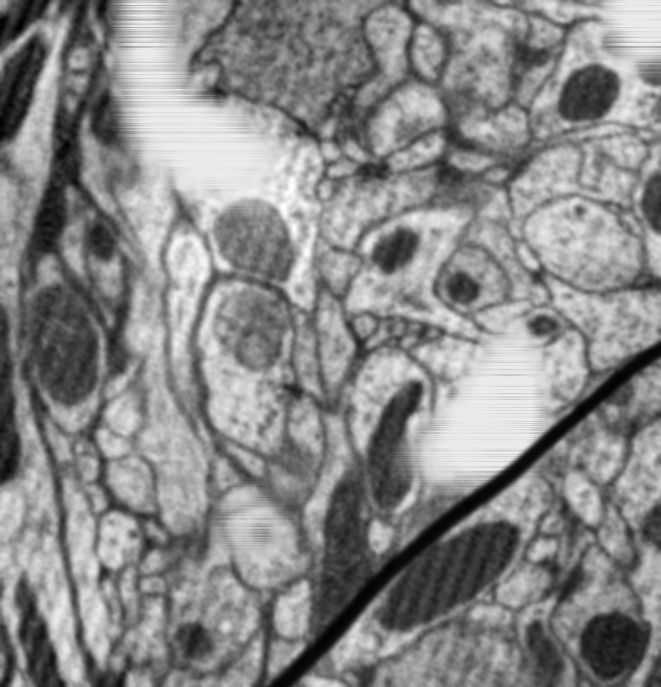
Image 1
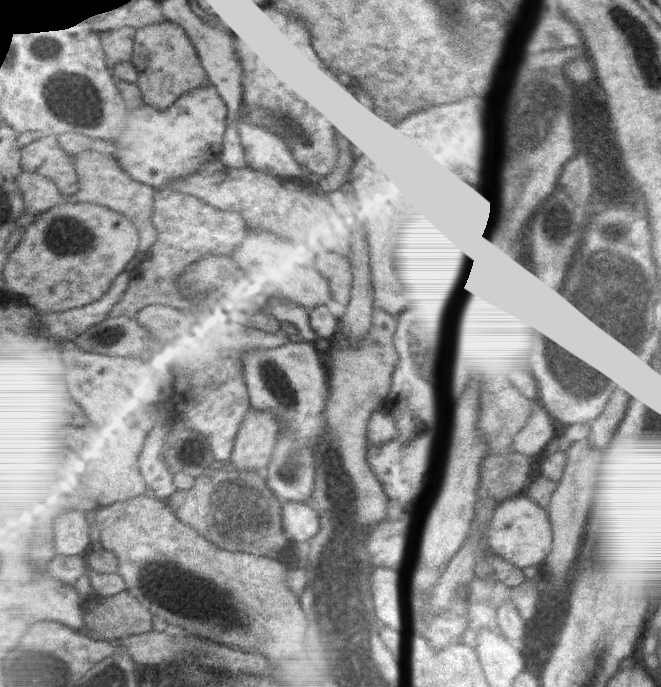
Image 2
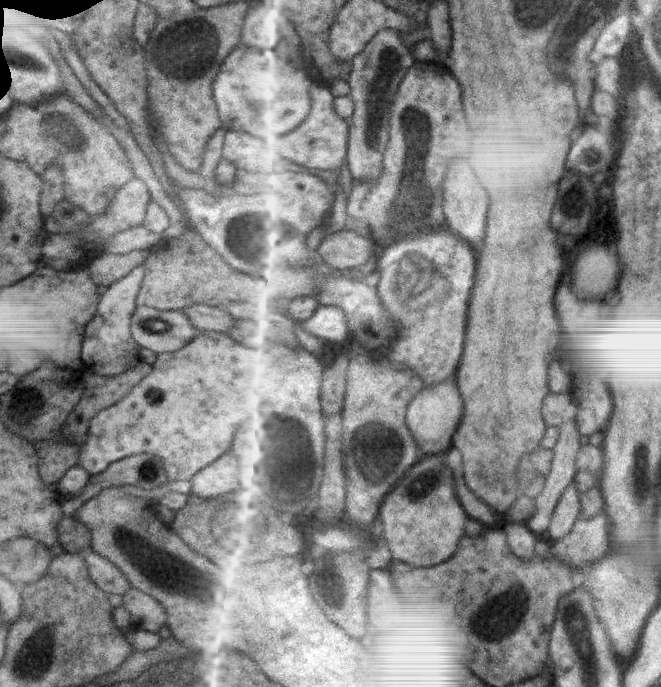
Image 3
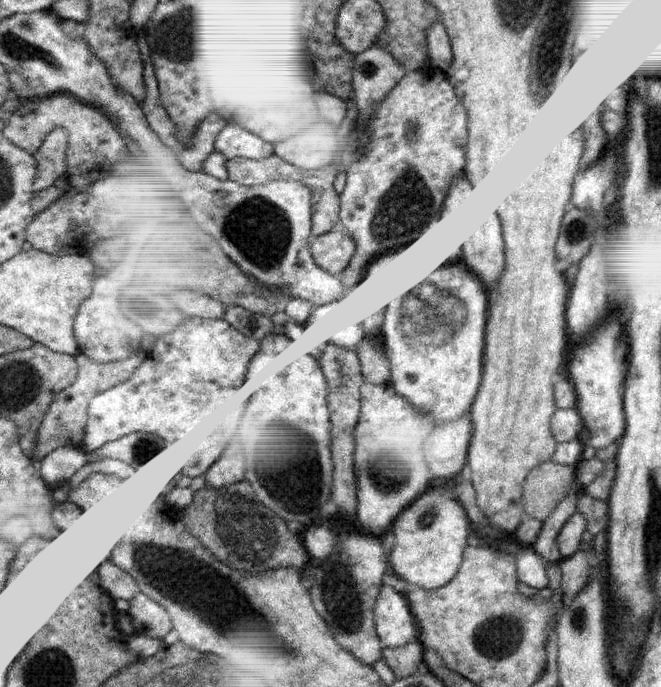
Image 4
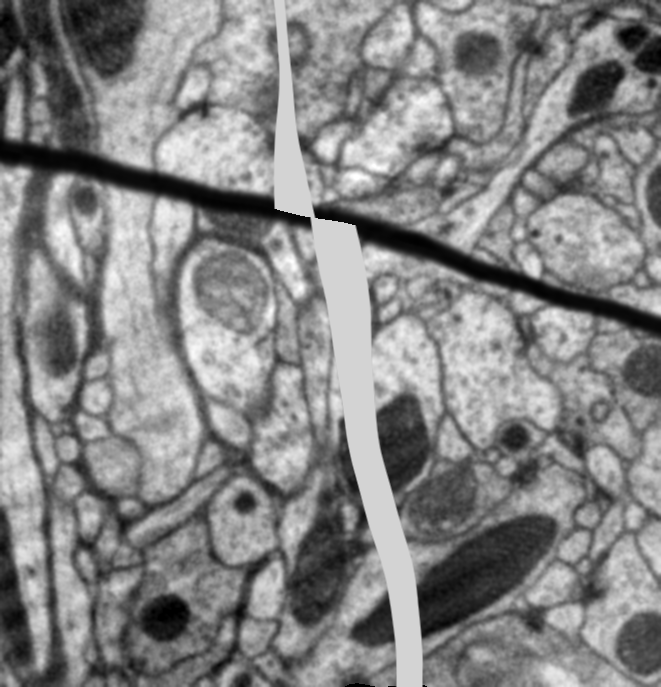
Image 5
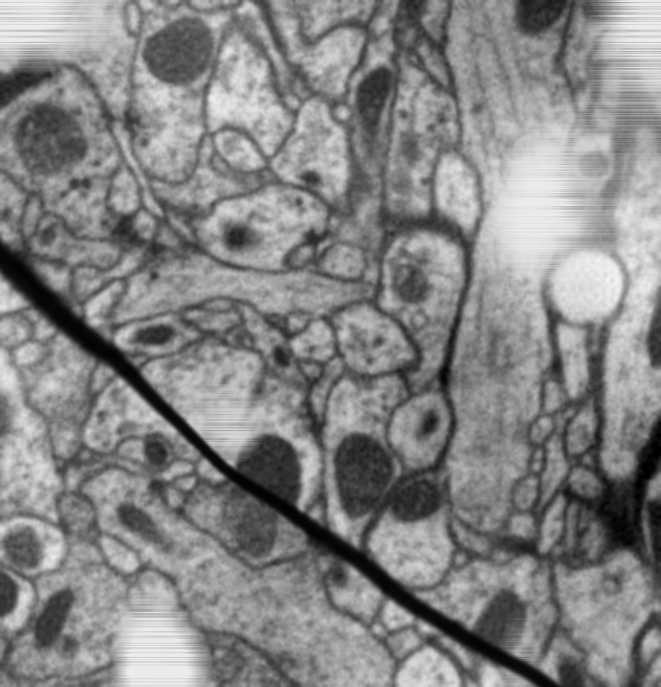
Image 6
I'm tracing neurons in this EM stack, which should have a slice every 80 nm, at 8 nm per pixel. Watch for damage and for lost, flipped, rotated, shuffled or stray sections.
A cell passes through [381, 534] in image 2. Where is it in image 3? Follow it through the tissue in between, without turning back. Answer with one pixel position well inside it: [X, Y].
[424, 524]

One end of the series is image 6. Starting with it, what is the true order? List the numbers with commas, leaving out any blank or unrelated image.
6, 3, 4, 5, 1, 2

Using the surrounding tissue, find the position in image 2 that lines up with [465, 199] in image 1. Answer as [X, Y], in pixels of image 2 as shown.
[203, 204]

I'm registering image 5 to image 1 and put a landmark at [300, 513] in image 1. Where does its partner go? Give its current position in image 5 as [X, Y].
[287, 489]

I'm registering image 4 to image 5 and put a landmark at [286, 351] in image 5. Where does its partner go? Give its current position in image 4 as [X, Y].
[377, 380]

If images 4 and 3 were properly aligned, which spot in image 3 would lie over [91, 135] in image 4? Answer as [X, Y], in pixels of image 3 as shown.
[96, 150]

